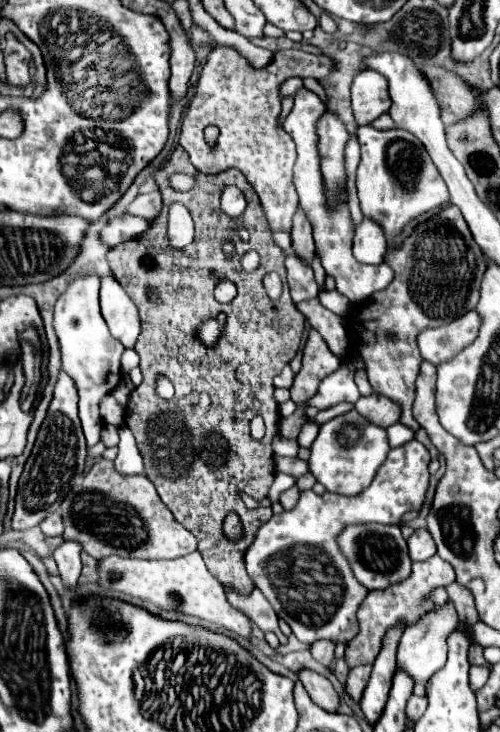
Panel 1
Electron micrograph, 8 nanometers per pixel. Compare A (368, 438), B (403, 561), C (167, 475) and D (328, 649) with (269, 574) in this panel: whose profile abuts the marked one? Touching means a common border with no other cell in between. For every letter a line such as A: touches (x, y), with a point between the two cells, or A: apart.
A: touches (367, 486)
B: touches (346, 558)
C: touches (248, 547)
D: touches (324, 639)

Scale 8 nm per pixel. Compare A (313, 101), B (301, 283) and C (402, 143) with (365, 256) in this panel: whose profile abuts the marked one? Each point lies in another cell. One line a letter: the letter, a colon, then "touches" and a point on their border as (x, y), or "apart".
A: touches (354, 255)
B: apart
C: touches (378, 224)

